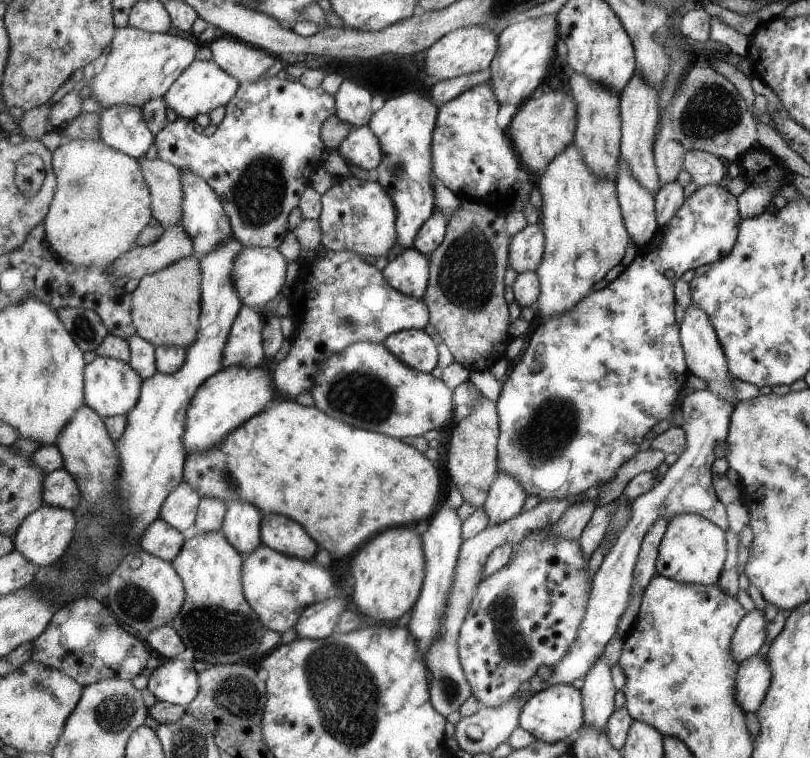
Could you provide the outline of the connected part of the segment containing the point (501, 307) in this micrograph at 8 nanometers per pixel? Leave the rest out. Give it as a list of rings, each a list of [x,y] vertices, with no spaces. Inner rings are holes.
[[[460,200],[459,208],[448,218],[447,230],[440,246],[428,255],[428,288],[422,296],[427,308],[428,323],[441,337],[442,346],[447,347],[454,362],[467,370],[490,370],[495,360],[503,358],[509,344],[509,314],[503,298],[503,272],[507,268],[507,246],[505,216],[487,208],[479,200]]]

